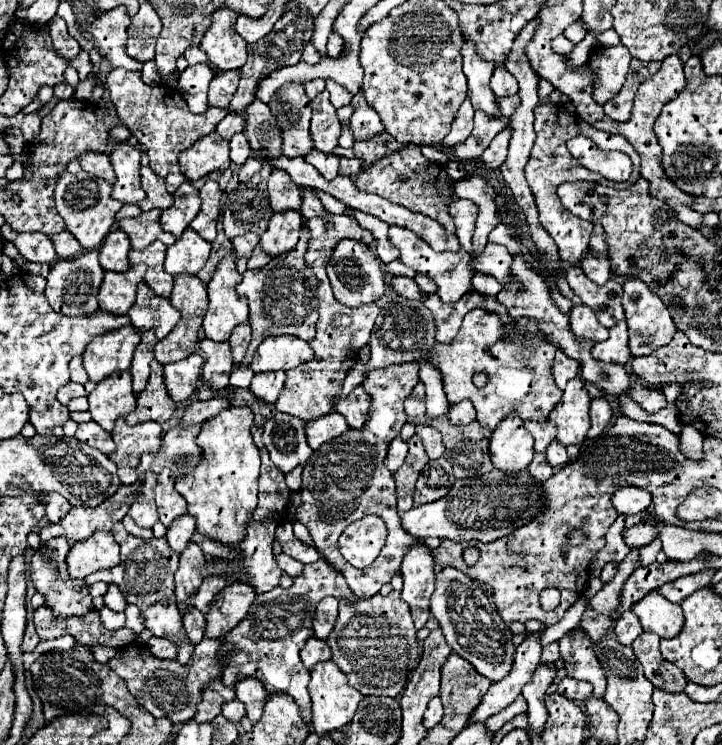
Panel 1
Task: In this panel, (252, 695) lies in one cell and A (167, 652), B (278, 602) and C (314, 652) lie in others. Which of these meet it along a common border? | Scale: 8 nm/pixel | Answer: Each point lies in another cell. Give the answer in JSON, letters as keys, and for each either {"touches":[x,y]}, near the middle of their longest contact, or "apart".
{"A":"apart","B":{"touches":[256,678]},"C":"apart"}

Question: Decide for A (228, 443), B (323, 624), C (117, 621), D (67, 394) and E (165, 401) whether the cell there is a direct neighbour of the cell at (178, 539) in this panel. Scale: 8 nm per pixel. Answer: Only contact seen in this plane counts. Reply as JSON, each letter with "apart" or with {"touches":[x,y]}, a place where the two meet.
{"A":{"touches":[195,519]},"B":"apart","C":"apart","D":"apart","E":"apart"}

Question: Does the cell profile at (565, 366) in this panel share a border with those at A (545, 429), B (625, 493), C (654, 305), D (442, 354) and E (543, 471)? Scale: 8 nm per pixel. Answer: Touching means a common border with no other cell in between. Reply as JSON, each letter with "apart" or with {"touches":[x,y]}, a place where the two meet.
{"A":"apart","B":"apart","C":"apart","D":{"touches":[551,372]},"E":"apart"}

